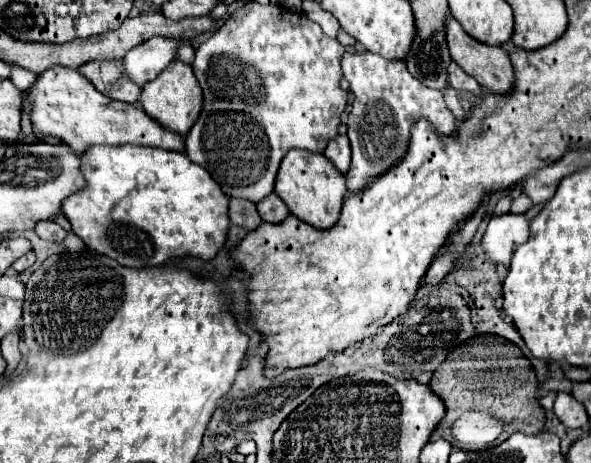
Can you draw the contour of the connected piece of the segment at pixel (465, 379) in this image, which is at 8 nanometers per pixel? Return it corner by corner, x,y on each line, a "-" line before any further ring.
518,357
492,361
448,361
444,369
438,367
434,373
436,377
432,377
430,387
434,393
440,393
440,399
446,405
446,415
434,429
432,437
446,441
452,439
452,425
456,425
464,413
492,413
492,417
500,417
500,423
506,425
506,439
516,431
522,431
524,435
536,435
540,429
544,429
546,417
536,399
538,379
530,359

